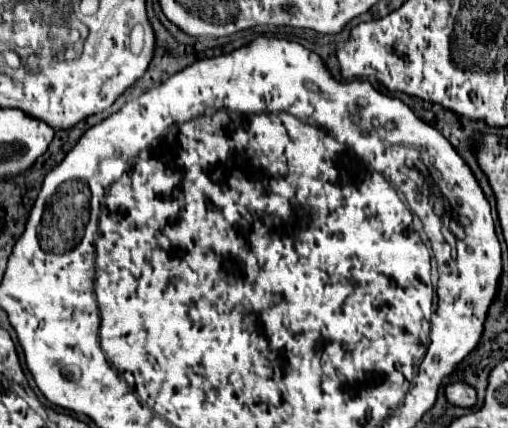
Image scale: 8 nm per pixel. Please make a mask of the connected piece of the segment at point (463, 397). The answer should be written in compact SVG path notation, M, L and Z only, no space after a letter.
M455 382L455 384L449 384L445 388L445 394L447 394L447 400L455 406L463 406L463 408L471 408L475 406L477 402L477 390L473 386L469 386L467 382Z

